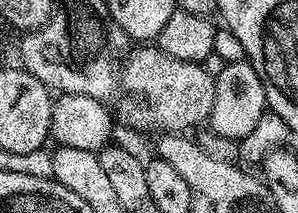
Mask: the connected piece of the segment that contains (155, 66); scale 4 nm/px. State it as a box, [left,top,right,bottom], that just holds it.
[118,46,216,133]

